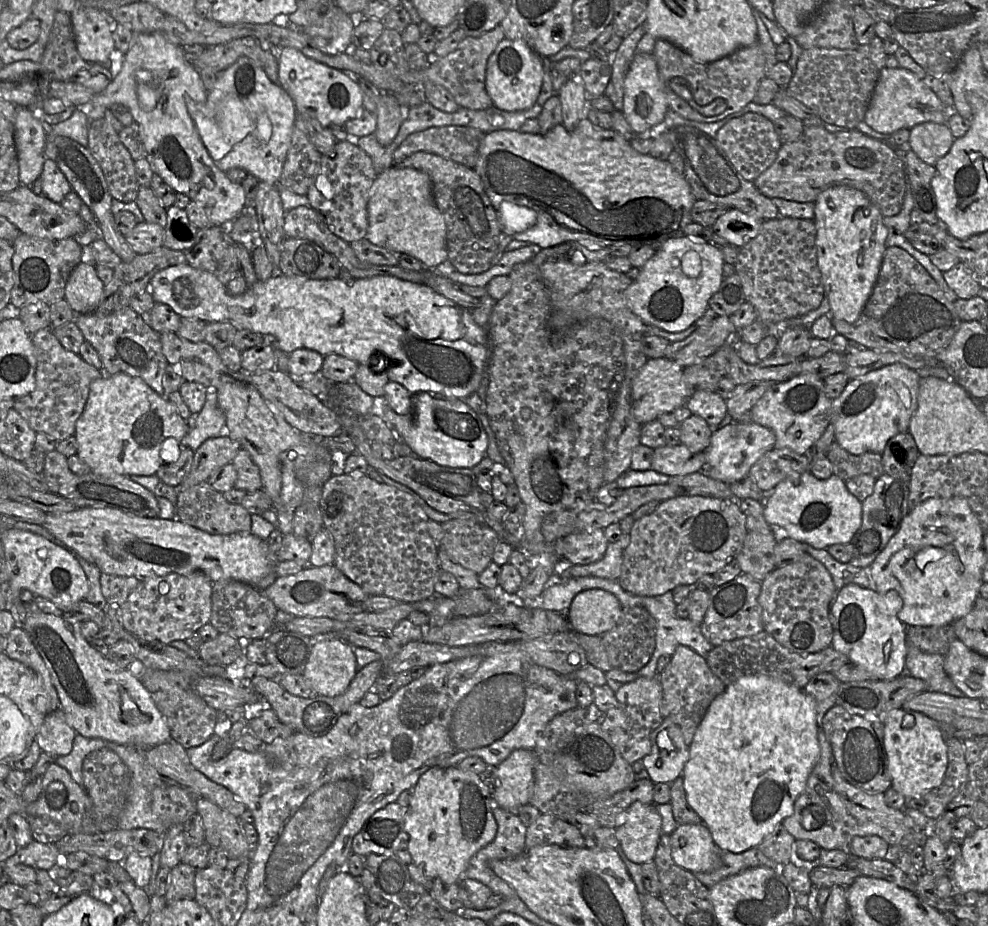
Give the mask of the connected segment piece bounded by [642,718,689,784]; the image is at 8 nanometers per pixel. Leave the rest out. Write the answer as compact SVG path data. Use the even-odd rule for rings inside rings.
M665 718L662 724L650 734L652 751L642 758L645 770L651 781L671 784L677 777L682 777L685 763L689 760L689 746L685 744L681 728L670 718ZM667 731L675 750L668 752L657 745L657 736Z

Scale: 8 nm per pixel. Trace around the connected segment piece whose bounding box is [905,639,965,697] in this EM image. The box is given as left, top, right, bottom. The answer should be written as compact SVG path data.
M907 641L905 671L907 675L922 679L927 691L940 692L955 697L965 696L944 671L944 656L925 653Z

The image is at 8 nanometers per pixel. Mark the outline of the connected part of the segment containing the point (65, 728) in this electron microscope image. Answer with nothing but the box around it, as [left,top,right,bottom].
[36,708,76,756]

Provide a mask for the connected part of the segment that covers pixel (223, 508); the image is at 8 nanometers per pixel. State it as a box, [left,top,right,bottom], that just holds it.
[176,481,251,535]

